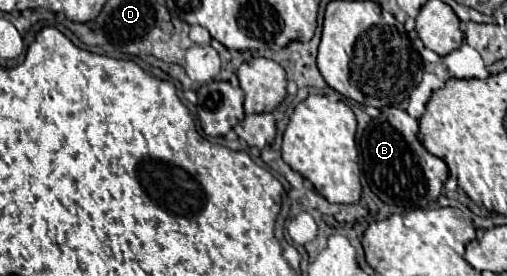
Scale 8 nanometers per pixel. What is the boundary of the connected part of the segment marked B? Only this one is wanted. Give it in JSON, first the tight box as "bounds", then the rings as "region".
{"bounds":[360,107,448,209],"region":[[[388,107],[382,109],[380,117],[372,119],[362,133],[360,153],[364,175],[370,189],[388,205],[398,205],[404,209],[430,207],[448,179],[448,167],[442,159],[430,155],[418,141],[418,121],[406,111]]]}

